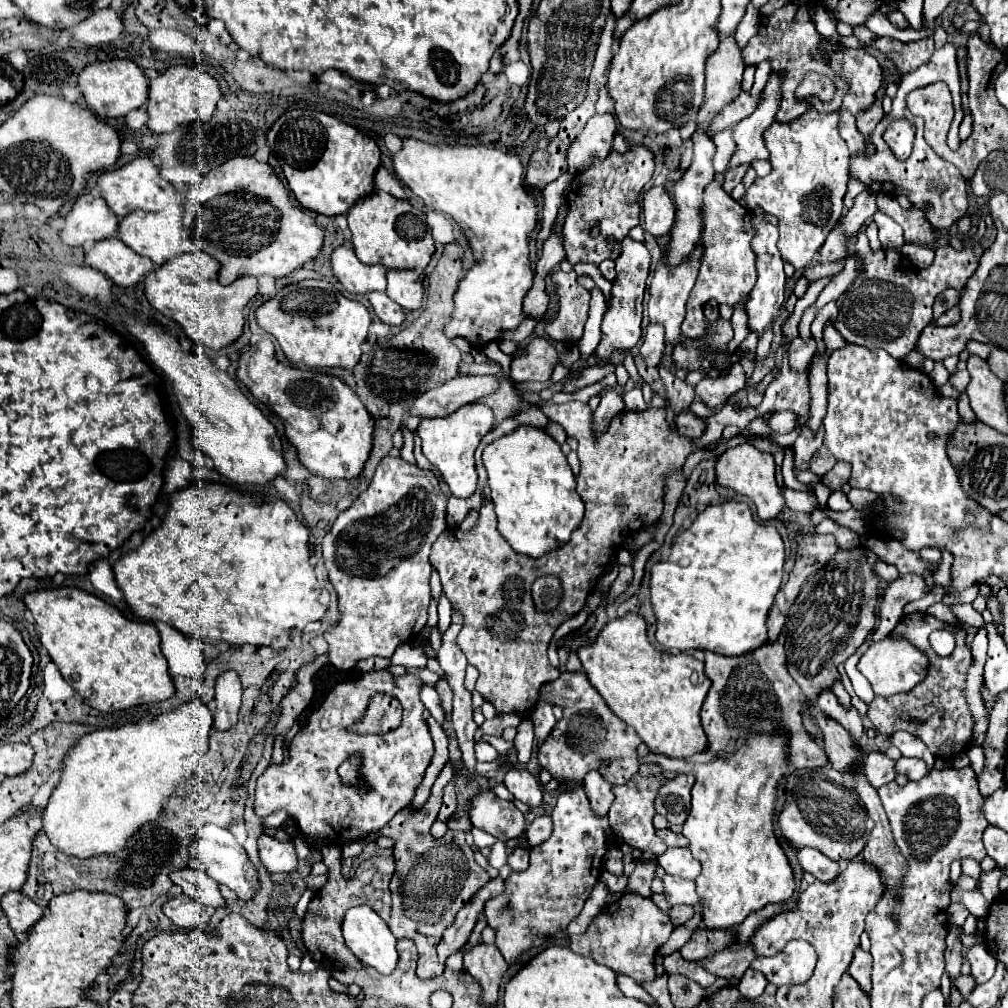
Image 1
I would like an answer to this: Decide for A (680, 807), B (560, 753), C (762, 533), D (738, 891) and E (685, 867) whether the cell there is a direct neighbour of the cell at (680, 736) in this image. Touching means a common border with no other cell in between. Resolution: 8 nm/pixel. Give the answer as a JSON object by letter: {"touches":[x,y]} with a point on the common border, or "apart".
{"A":"apart","B":{"touches":[609,707]},"C":{"touches":[669,650]},"D":{"touches":[668,756]},"E":"apart"}

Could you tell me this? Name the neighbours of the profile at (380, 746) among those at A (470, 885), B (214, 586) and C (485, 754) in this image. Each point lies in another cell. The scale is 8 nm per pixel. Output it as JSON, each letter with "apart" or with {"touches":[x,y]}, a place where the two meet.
{"A":{"touches":[391,818]},"B":"apart","C":"apart"}

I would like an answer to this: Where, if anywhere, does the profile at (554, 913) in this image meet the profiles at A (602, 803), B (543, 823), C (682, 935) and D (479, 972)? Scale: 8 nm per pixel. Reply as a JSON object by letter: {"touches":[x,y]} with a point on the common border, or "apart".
{"A":{"touches":[591,807]},"B":{"touches":[549,835]},"C":"apart","D":{"touches":[501,953]}}

